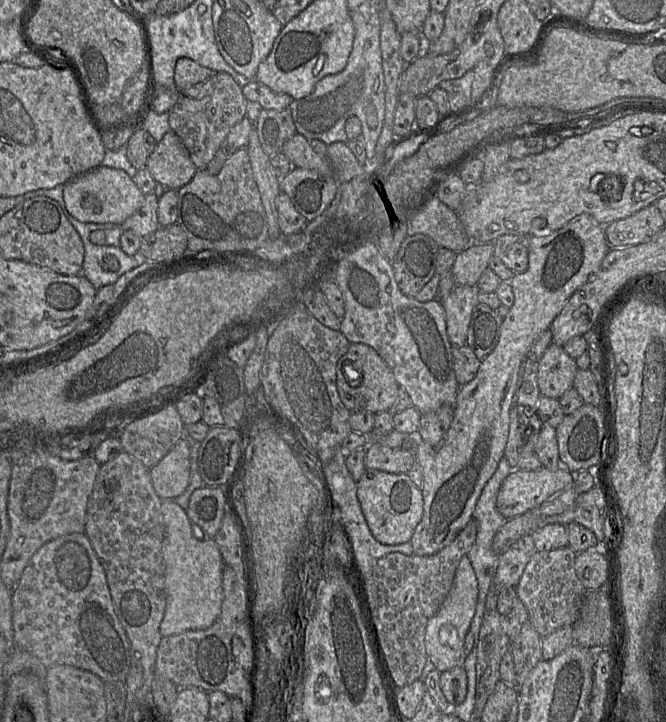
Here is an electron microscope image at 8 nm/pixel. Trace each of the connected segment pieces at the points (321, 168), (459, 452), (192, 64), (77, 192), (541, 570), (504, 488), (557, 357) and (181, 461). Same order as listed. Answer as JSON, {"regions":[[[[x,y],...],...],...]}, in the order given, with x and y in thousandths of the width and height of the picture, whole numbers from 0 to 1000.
{"regions":[[[[447,183],[426,198],[423,211],[441,231],[474,235],[486,245],[502,245],[498,230],[489,216],[474,212],[464,194]]],[[[871,296],[862,301],[842,317],[824,325],[796,328],[793,370],[785,378],[772,380],[764,389],[772,409],[772,418],[754,445],[748,475],[722,499],[712,525],[698,533],[689,535],[680,565],[680,579],[664,616],[659,620],[652,620],[640,615],[626,598],[604,600],[589,596],[577,604],[563,604],[559,601],[559,597],[556,601],[547,601],[553,604],[554,612],[569,612],[587,620],[617,622],[623,639],[634,650],[635,713],[614,749],[619,755],[620,767],[643,770],[661,763],[674,755],[709,719],[709,711],[722,680],[743,654],[751,636],[757,630],[764,600],[766,565],[772,544],[776,540],[784,501],[809,464],[824,456],[827,447],[845,428],[857,409],[881,391],[887,380],[896,375],[916,345],[910,332],[907,313],[901,312],[883,296]]],[[[267,80],[261,98],[264,123],[272,133],[303,137],[320,129],[326,102],[285,80]]],[[[155,229],[110,245],[95,258],[102,294],[125,309],[182,312],[216,284],[218,270],[189,238]]],[[[851,756],[826,763],[803,763],[773,813],[776,828],[791,845],[793,860],[812,882],[845,867],[859,866],[868,855],[881,816],[865,796],[863,771],[865,766]]],[[[815,645],[803,652],[769,650],[748,680],[745,704],[757,719],[772,717],[829,691],[853,675],[859,675],[860,668],[862,655],[845,645],[835,651],[824,651]]],[[[827,474],[808,503],[806,529],[811,546],[839,553],[860,536],[866,512],[863,497],[853,492],[845,479]]],[[[270,608],[233,645],[225,648],[230,676],[242,691],[260,691],[279,679],[285,666],[284,633],[284,616],[279,609]]]]}

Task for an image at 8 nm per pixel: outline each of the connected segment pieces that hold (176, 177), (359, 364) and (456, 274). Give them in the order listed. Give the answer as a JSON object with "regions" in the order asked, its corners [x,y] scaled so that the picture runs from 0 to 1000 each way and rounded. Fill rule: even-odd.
{"regions":[[[[257,179],[234,199],[219,233],[234,253],[257,263],[284,253],[297,237],[272,193]]],[[[526,475],[521,488],[506,500],[505,535],[515,561],[527,572],[553,569],[563,573],[583,569],[596,554],[599,540],[599,532],[581,503],[559,481],[547,475]],[[518,501],[526,501],[542,519],[542,529],[536,536],[526,535],[514,518]]],[[[742,337],[707,339],[688,349],[677,371],[682,396],[713,396],[734,367],[742,350]]]]}

